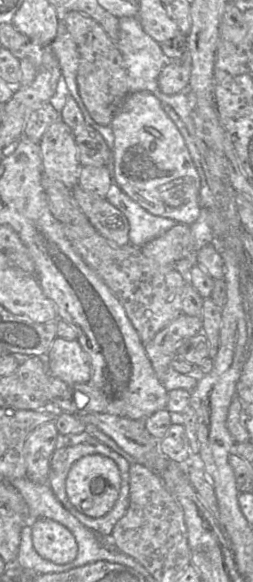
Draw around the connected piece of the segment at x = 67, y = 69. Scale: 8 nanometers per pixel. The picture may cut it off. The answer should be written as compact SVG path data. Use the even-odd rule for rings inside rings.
M62 20L59 23L57 35L49 45L49 48L59 61L62 79L70 95L75 98L78 95L76 74L79 65L79 53L76 43Z

